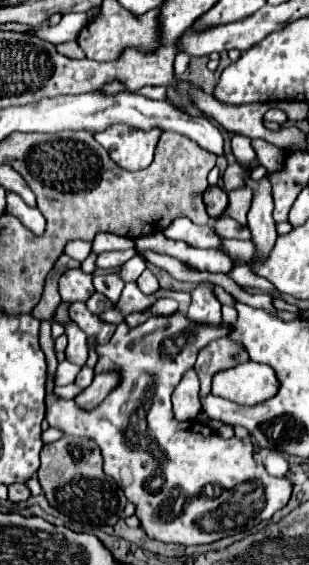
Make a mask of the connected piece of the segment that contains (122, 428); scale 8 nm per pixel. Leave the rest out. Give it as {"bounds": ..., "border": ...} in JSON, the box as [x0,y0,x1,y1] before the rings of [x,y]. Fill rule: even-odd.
{"bounds":[46,314,292,546],"border":[[[174,314],[170,318],[150,318],[136,328],[120,322],[112,340],[95,347],[98,364],[94,366],[94,372],[116,372],[122,378],[120,386],[106,396],[96,412],[84,412],[73,400],[60,399],[54,392],[46,394],[46,422],[50,428],[60,430],[64,436],[90,438],[98,444],[104,460],[104,472],[114,478],[114,482],[124,490],[126,498],[136,506],[136,516],[148,538],[182,546],[210,544],[224,536],[250,530],[262,520],[272,518],[272,514],[282,510],[290,500],[292,484],[286,478],[270,476],[264,466],[252,458],[254,446],[250,442],[244,444],[244,440],[238,438],[224,440],[210,426],[180,422],[172,414],[170,394],[184,372],[194,366],[194,356],[198,350],[204,348],[210,340],[222,338],[228,332],[230,328],[226,324],[220,328],[200,326],[192,320],[186,320],[184,314]],[[252,482],[256,482],[256,492],[246,490],[252,486]]]}

